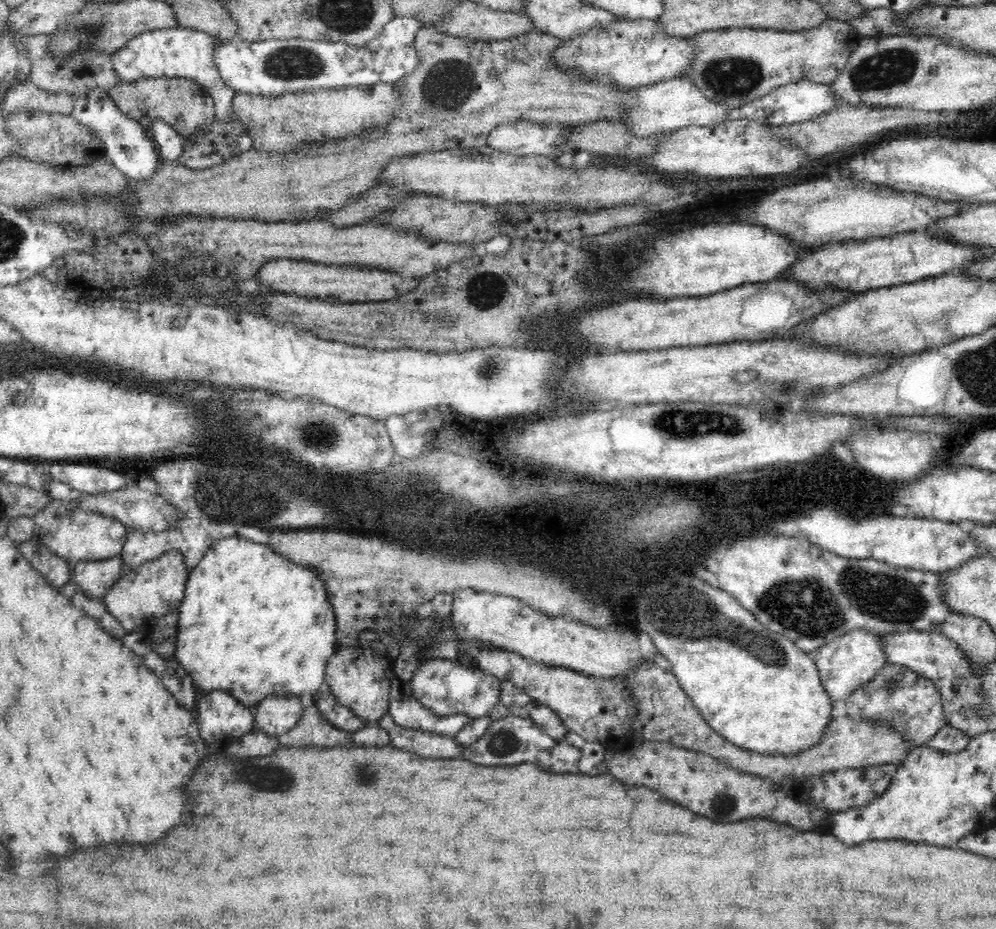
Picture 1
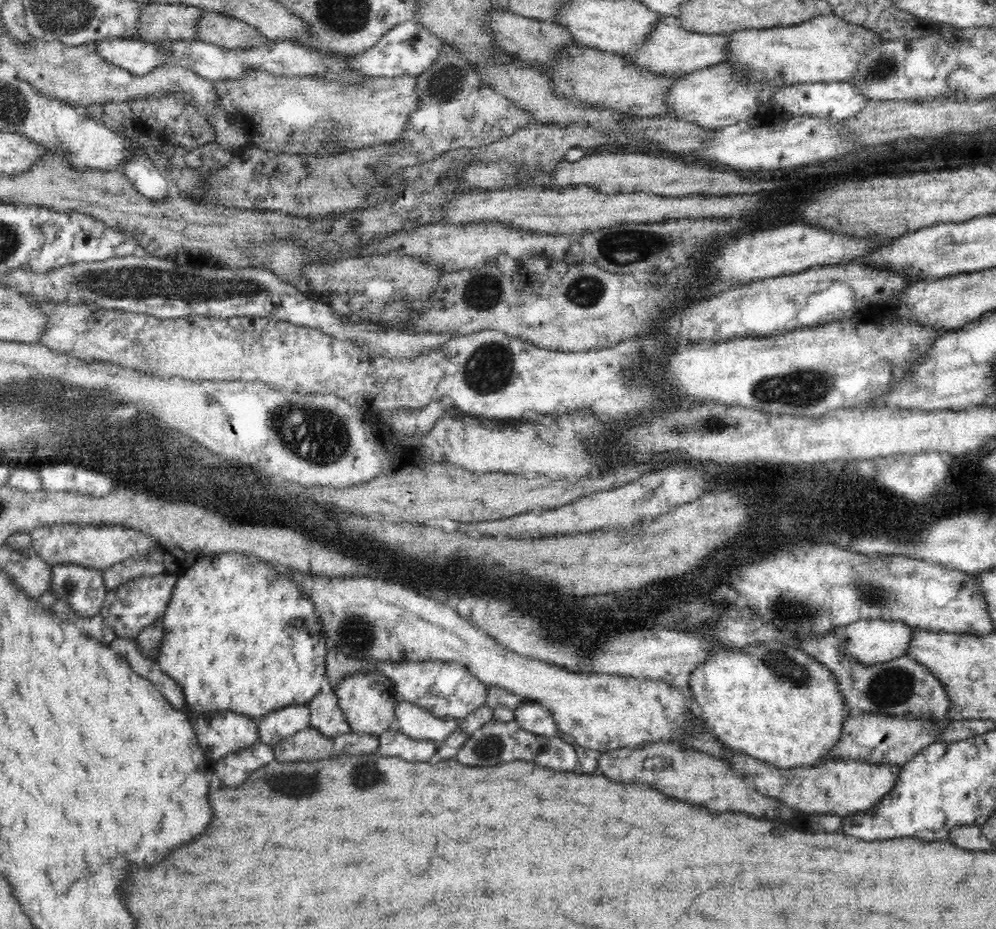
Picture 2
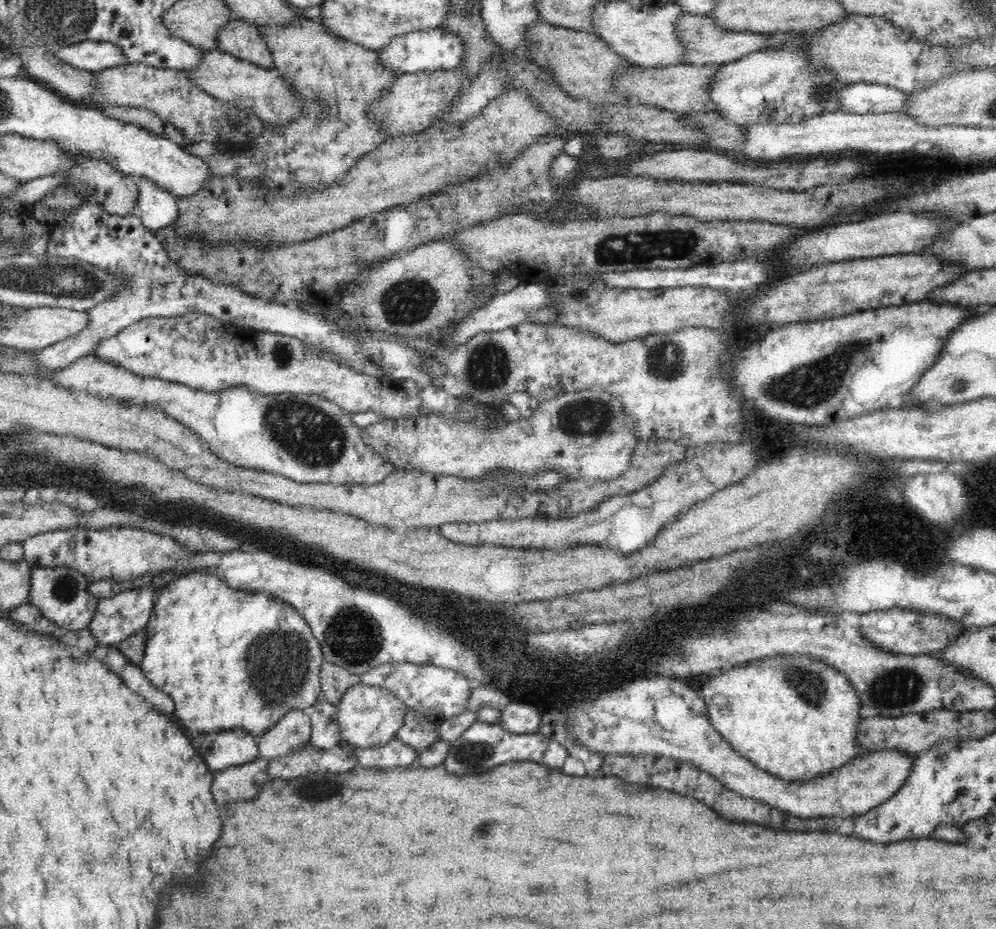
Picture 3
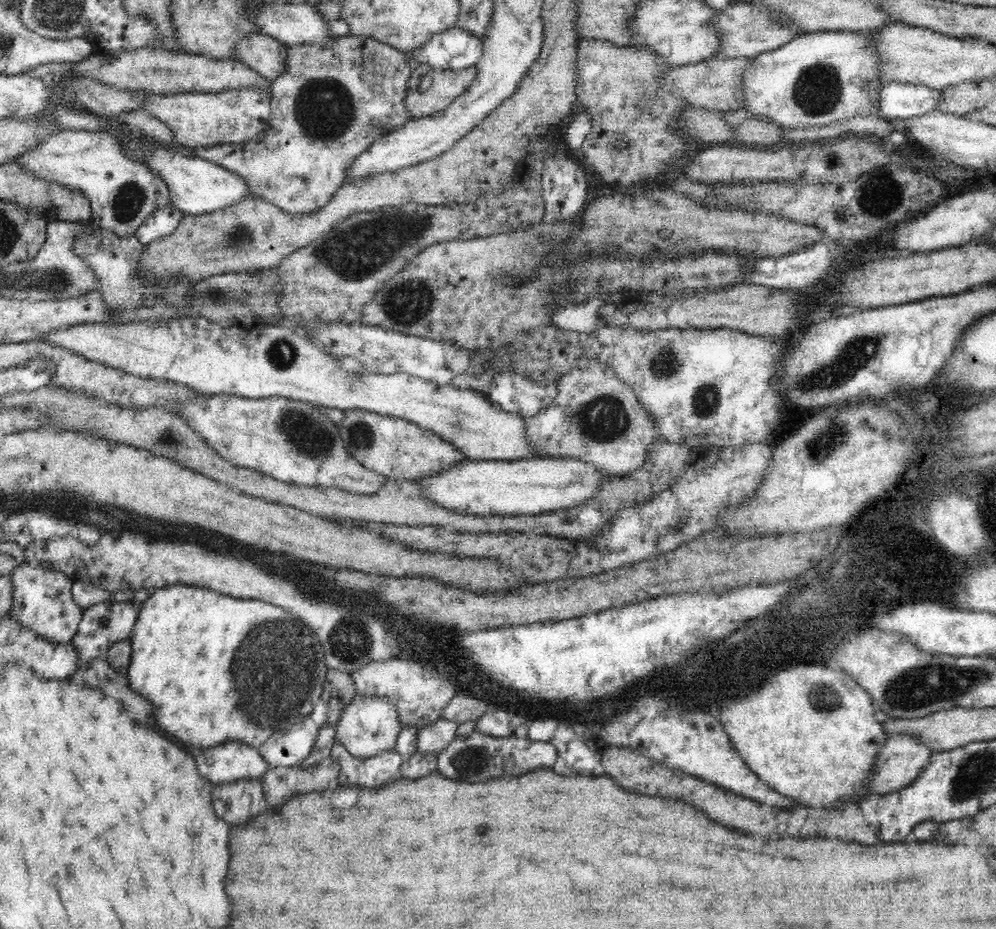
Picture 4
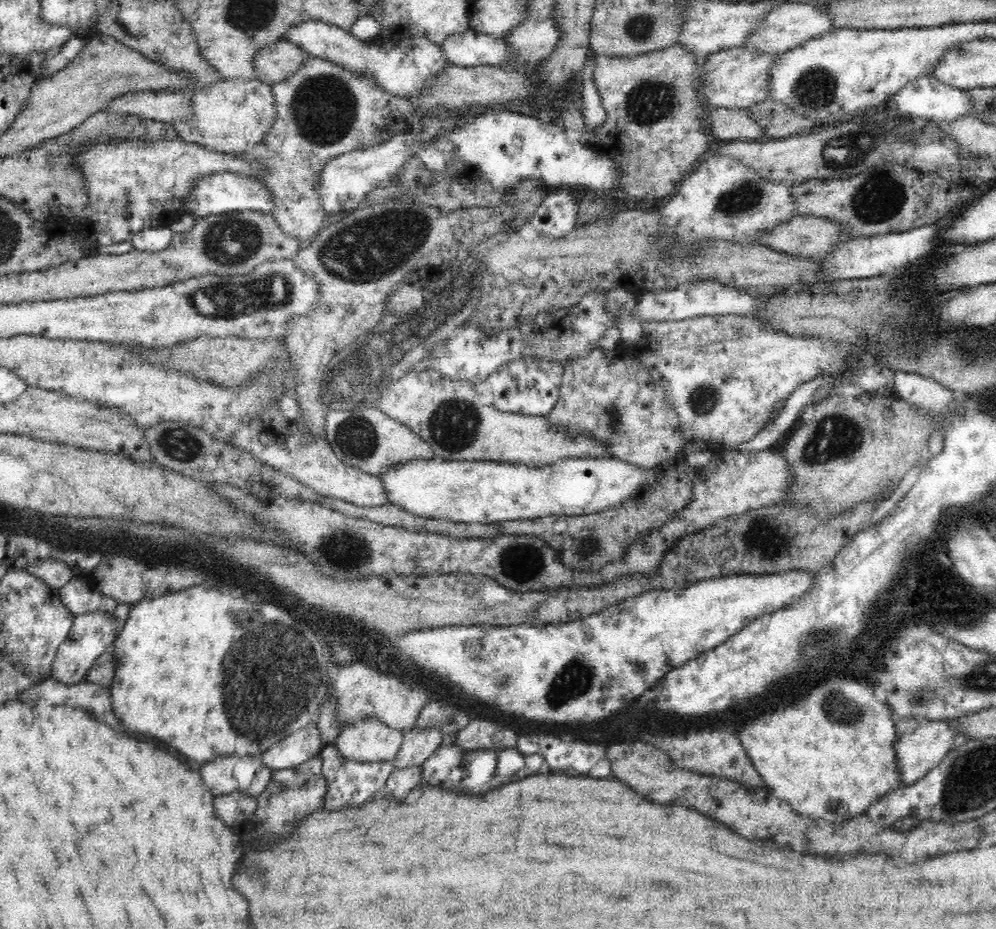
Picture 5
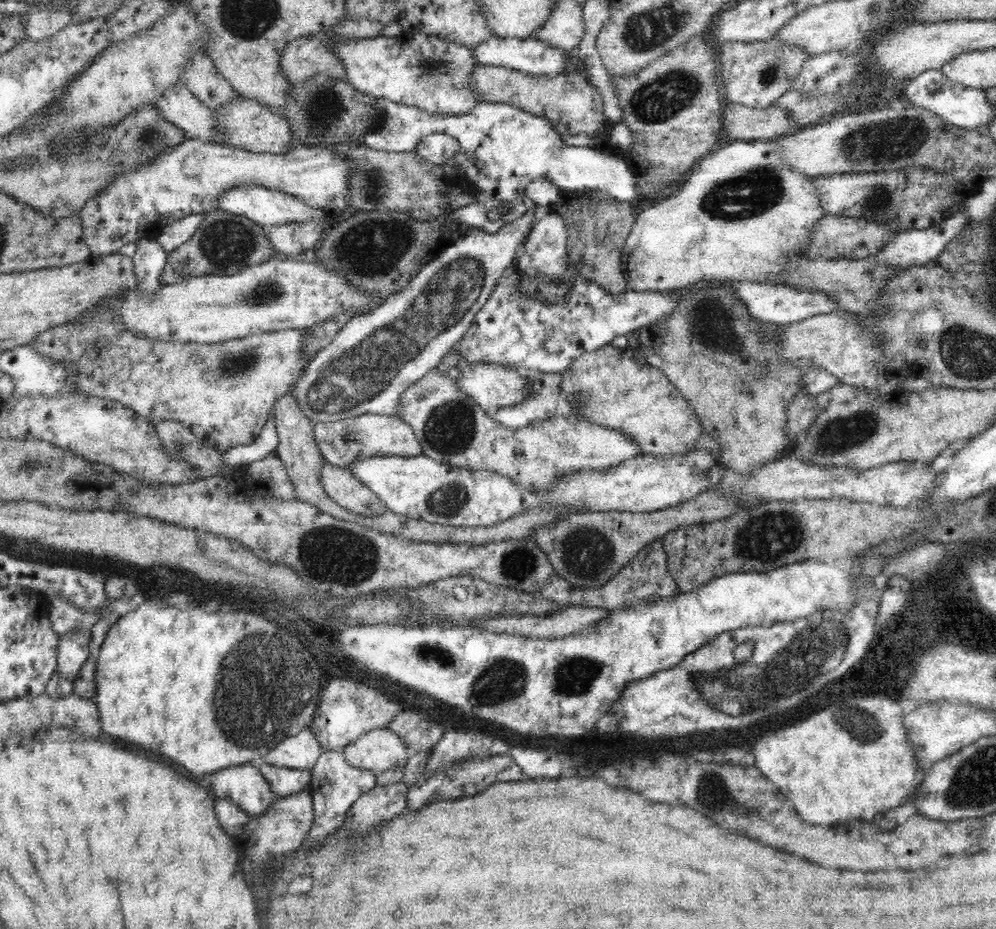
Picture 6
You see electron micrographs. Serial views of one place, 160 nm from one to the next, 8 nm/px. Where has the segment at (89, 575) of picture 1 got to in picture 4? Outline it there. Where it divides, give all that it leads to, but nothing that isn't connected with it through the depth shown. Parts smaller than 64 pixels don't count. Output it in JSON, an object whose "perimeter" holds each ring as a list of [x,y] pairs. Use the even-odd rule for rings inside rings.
{"perimeter":[[[24,563],[12,570],[10,581],[12,581],[10,619],[20,623],[25,630],[42,637],[44,641],[70,643],[78,631],[83,612],[74,603],[70,592],[74,580],[63,572]]]}

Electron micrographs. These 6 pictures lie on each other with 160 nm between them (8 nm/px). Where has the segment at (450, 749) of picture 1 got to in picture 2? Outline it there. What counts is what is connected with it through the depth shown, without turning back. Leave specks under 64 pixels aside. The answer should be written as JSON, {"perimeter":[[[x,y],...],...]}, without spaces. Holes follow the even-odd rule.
{"perimeter":[[[390,728],[378,737],[378,748],[374,754],[378,756],[394,756],[404,758],[408,762],[426,762],[436,754],[437,743],[435,741],[417,741],[398,729]]]}

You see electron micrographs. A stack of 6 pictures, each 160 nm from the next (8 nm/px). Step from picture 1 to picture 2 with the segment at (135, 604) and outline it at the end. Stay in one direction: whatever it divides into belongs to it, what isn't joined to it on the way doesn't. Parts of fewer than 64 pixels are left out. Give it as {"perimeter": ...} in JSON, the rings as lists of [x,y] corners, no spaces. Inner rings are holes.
{"perimeter":[[[156,575],[140,577],[120,585],[116,590],[108,591],[103,608],[99,613],[104,618],[106,626],[118,638],[134,639],[140,632],[161,618],[168,608],[177,575]]]}

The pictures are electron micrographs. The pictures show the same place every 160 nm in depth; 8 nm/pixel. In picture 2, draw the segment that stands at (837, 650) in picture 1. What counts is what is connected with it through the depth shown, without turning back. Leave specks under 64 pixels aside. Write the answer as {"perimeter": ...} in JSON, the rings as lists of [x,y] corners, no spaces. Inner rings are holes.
{"perimeter":[[[861,619],[842,629],[841,644],[844,644],[848,655],[862,664],[876,664],[908,655],[912,648],[915,628],[902,621],[886,621],[884,619]]]}

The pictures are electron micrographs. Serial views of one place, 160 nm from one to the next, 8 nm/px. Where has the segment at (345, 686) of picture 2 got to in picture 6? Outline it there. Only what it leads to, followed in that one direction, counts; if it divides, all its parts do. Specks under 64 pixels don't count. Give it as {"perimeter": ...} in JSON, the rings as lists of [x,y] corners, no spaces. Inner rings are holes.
{"perimeter":[[[386,728],[363,734],[356,742],[348,745],[343,753],[350,766],[374,774],[405,768],[410,759],[409,750],[402,739]]]}

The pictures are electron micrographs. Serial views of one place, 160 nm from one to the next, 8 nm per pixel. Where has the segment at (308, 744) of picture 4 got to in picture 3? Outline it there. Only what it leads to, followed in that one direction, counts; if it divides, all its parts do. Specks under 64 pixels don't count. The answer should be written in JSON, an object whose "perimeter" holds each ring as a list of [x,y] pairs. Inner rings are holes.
{"perimeter":[[[291,710],[285,714],[270,730],[263,735],[258,736],[259,756],[265,760],[274,761],[282,758],[288,758],[302,745],[308,744],[311,737],[311,710]]]}

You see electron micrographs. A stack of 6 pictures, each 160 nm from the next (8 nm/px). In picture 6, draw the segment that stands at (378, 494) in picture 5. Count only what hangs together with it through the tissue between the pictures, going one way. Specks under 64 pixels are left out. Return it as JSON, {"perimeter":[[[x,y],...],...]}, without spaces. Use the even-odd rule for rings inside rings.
{"perimeter":[[[325,462],[321,470],[321,481],[328,496],[338,506],[354,514],[374,518],[387,511],[380,497],[354,478],[345,467]]]}

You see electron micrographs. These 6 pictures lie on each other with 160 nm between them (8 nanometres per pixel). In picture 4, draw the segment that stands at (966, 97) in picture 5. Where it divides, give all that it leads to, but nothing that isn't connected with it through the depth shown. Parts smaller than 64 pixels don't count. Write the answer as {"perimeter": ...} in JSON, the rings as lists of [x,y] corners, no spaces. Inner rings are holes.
{"perimeter":[[[887,83],[881,90],[878,114],[884,118],[914,118],[924,116],[930,111],[939,110],[939,104],[943,99],[943,89],[928,88],[925,84],[912,83]]]}

